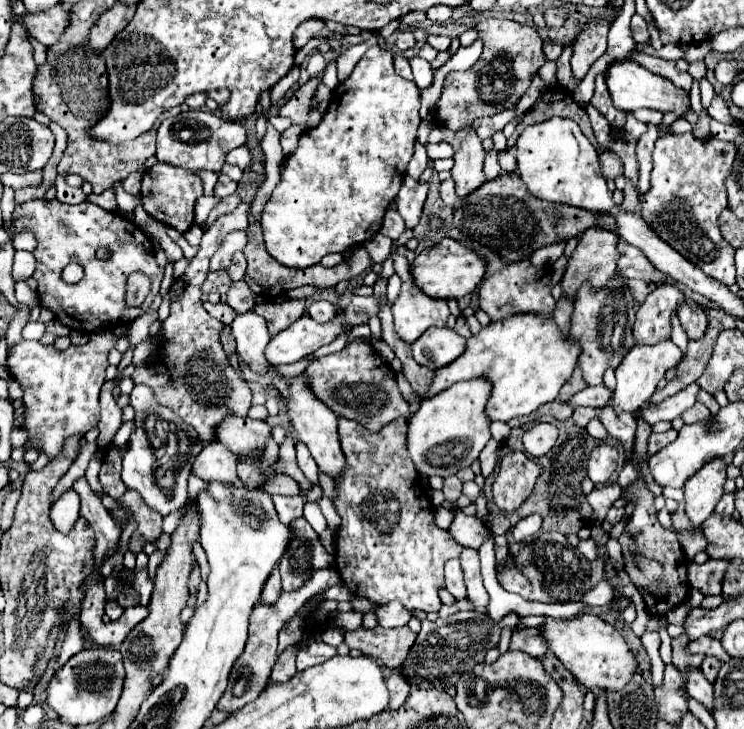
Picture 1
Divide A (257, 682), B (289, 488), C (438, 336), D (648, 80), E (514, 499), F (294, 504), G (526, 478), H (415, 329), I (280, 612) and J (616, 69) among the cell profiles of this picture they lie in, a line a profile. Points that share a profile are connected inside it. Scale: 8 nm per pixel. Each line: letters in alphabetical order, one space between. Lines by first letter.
A I
B
C
D J
E G
F
H

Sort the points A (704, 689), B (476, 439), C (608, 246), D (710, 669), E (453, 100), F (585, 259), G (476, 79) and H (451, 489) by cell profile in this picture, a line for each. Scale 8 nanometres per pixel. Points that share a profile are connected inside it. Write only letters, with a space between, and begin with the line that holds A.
A
B
C F
D
E G
H

